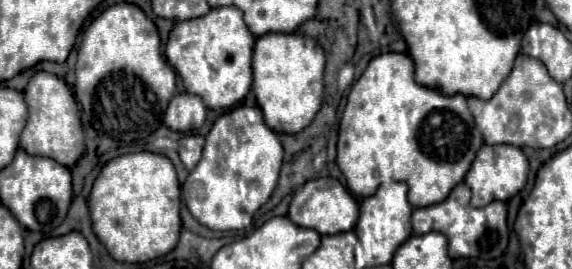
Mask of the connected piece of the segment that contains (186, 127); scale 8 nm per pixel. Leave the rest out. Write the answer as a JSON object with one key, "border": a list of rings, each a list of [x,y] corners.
{"border":[[[176,94],[170,100],[168,112],[164,116],[164,124],[176,132],[192,132],[198,130],[206,120],[206,106],[198,96]]]}

